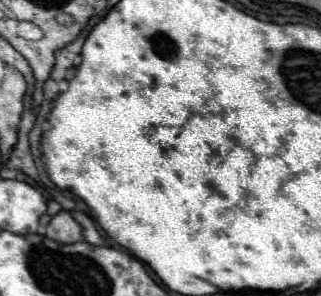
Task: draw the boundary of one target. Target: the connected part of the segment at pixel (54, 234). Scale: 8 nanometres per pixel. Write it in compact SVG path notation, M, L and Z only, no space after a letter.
M66 210L58 212L50 220L50 224L46 226L46 236L54 242L60 242L60 244L76 244L76 242L84 240L80 224Z

